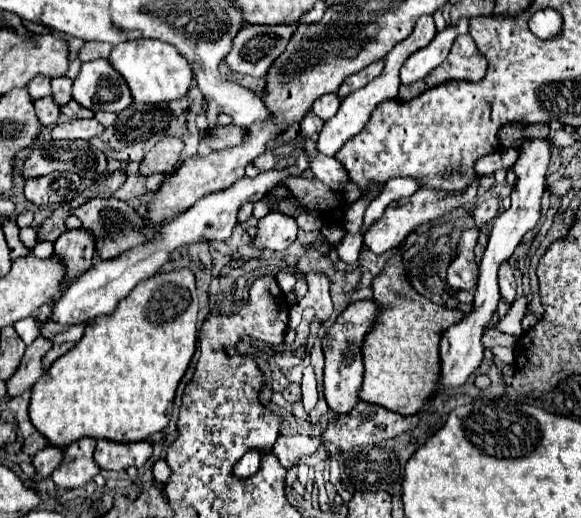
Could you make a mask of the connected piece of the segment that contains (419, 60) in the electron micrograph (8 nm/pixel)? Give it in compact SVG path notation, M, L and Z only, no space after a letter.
M447 27L445 31L437 33L435 39L433 39L427 47L423 47L423 49L419 49L415 55L411 55L411 57L403 63L403 67L401 67L401 71L399 71L401 83L403 83L403 85L409 85L409 83L413 83L413 81L419 81L419 79L423 79L425 75L429 75L435 67L439 67L439 65L447 59L449 49L451 49L455 37L457 37L457 31L451 29L451 27Z

